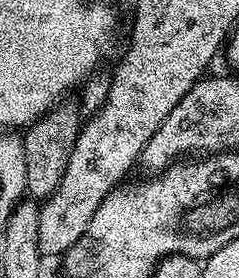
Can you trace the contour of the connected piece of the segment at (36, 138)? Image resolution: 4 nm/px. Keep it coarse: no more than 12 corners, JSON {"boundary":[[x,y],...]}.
{"boundary":[[58,103],[24,132],[26,194],[48,199],[83,126]]}

